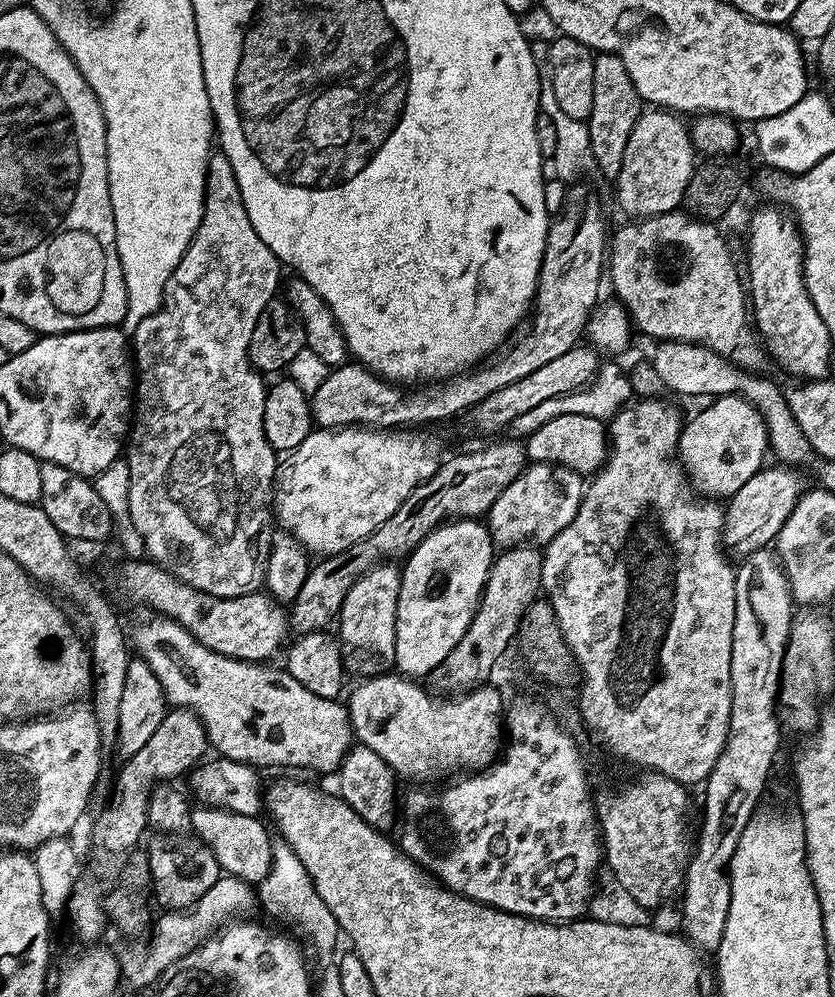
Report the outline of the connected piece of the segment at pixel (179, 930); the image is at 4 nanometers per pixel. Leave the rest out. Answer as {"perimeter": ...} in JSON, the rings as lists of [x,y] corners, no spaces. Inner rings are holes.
{"perimeter":[[[222,874],[218,878],[218,882],[214,882],[214,886],[210,886],[210,890],[206,890],[206,894],[196,897],[194,910],[189,912],[168,910],[163,913],[164,917],[160,920],[160,933],[153,938],[152,945],[148,948],[149,953],[144,948],[128,948],[124,953],[122,951],[119,953],[118,959],[123,979],[125,981],[136,980],[139,976],[145,976],[148,980],[154,979],[160,971],[163,973],[181,954],[191,952],[196,945],[209,939],[210,933],[213,931],[211,928],[219,920],[227,921],[232,918],[227,918],[227,916],[232,916],[235,912],[248,912],[252,907],[256,908],[257,904],[257,889],[249,881],[237,876]]]}

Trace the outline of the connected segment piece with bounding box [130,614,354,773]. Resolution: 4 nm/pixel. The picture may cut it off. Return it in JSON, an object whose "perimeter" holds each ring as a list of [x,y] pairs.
{"perimeter":[[[157,614],[149,617],[130,632],[130,644],[135,655],[145,660],[150,670],[154,670],[169,705],[183,706],[195,712],[208,735],[209,745],[217,748],[216,752],[221,757],[251,764],[260,770],[313,768],[316,772],[335,773],[339,769],[344,756],[354,744],[348,710],[339,699],[310,694],[310,690],[306,690],[306,686],[302,686],[302,682],[298,682],[287,667],[271,668],[273,665],[268,662],[235,660],[223,656],[210,650],[210,646],[202,646],[202,642],[198,642],[198,638],[194,638],[194,634],[190,634],[178,622]]]}

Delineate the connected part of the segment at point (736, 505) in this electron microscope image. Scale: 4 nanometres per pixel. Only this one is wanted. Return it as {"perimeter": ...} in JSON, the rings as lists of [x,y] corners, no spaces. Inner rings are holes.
{"perimeter":[[[784,466],[775,467],[761,468],[750,482],[746,482],[746,486],[742,486],[742,490],[735,492],[727,501],[722,544],[733,557],[743,558],[759,548],[768,548],[780,533],[786,518],[790,518],[790,510],[794,510],[800,501],[802,487],[794,474],[796,472]]]}

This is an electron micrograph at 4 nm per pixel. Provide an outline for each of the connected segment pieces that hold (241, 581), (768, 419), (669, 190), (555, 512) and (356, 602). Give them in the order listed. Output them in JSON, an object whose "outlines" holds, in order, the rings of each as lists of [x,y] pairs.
{"outlines":[[[[219,150],[213,151],[212,155],[208,157],[208,181],[204,187],[204,213],[200,219],[198,230],[194,234],[194,238],[190,242],[186,254],[182,254],[178,266],[174,266],[170,278],[166,282],[166,286],[164,287],[164,301],[160,303],[160,308],[154,314],[142,318],[142,322],[138,322],[138,326],[130,334],[130,351],[134,357],[134,415],[131,417],[130,431],[126,437],[126,459],[129,466],[129,517],[132,519],[132,525],[137,528],[138,533],[142,536],[147,559],[164,566],[168,564],[167,560],[171,558],[172,551],[175,548],[181,548],[184,551],[185,560],[184,564],[180,564],[177,568],[174,568],[175,575],[186,581],[190,586],[194,586],[199,592],[204,592],[207,596],[217,596],[219,600],[234,598],[235,596],[245,596],[248,592],[255,592],[261,587],[264,578],[264,561],[266,556],[262,549],[265,547],[265,536],[269,531],[268,519],[271,521],[274,516],[273,509],[270,507],[270,493],[273,491],[274,481],[276,479],[278,453],[270,446],[270,442],[266,442],[264,431],[262,430],[262,410],[264,409],[266,380],[253,367],[248,357],[248,351],[250,350],[251,334],[254,331],[255,323],[258,322],[259,315],[262,314],[267,304],[277,295],[278,289],[281,287],[282,275],[280,276],[280,271],[282,271],[280,261],[276,259],[276,255],[272,253],[270,246],[266,246],[266,242],[262,242],[262,238],[258,238],[258,230],[254,230],[254,226],[250,226],[250,214],[246,214],[246,206],[242,202],[242,190],[238,190],[238,182],[234,178],[234,166],[230,166],[230,162],[224,157],[223,152]]],[[[666,340],[655,345],[656,350],[650,363],[655,370],[656,379],[659,385],[666,386],[670,391],[680,396],[708,396],[704,398],[715,398],[718,396],[741,395],[744,399],[751,402],[753,406],[763,415],[764,424],[767,427],[769,451],[771,455],[776,456],[781,465],[793,466],[798,468],[800,464],[806,464],[810,458],[813,459],[814,453],[810,442],[806,439],[806,434],[802,433],[802,428],[798,426],[797,419],[790,410],[788,397],[776,383],[768,378],[758,376],[756,372],[740,368],[727,357],[718,354],[705,347],[703,344],[682,343],[681,340]]],[[[644,110],[638,122],[634,122],[630,142],[626,142],[622,170],[614,178],[616,200],[628,218],[675,212],[683,205],[686,186],[692,171],[698,167],[698,153],[689,125],[680,120],[683,119],[671,110]]],[[[529,463],[520,477],[498,494],[486,514],[493,545],[501,549],[524,546],[529,542],[547,546],[554,537],[562,534],[562,530],[566,530],[566,526],[570,526],[570,522],[574,522],[584,500],[585,487],[585,477],[573,468],[561,464]]],[[[381,562],[363,572],[344,595],[338,613],[340,655],[345,669],[349,673],[357,672],[360,678],[387,673],[396,662],[396,611],[401,569],[394,565]]]]}

